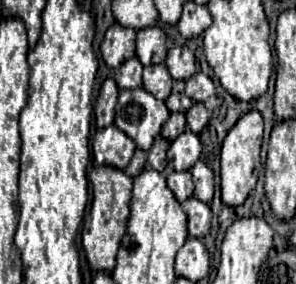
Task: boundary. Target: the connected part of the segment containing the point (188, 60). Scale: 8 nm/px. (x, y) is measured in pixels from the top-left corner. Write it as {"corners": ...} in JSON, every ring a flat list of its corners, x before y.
{"corners":[[173,46,167,52,167,68,175,80,187,80,197,72,195,56,189,50,189,46]]}

